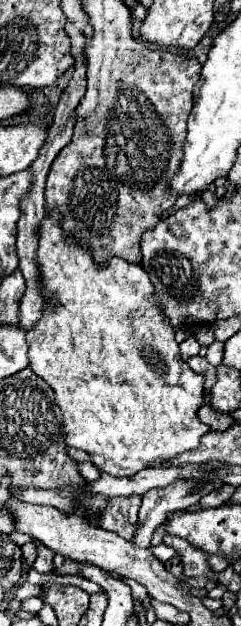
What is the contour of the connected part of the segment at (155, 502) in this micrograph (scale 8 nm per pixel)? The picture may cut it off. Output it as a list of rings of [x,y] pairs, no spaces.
[[[177,478],[171,486],[155,488],[143,494],[143,504],[139,508],[139,526],[135,530],[135,546],[149,548],[151,536],[159,524],[165,522],[167,514],[173,510],[185,510],[193,504],[197,504],[205,494],[211,494],[219,490],[223,482],[183,482],[183,478]]]

